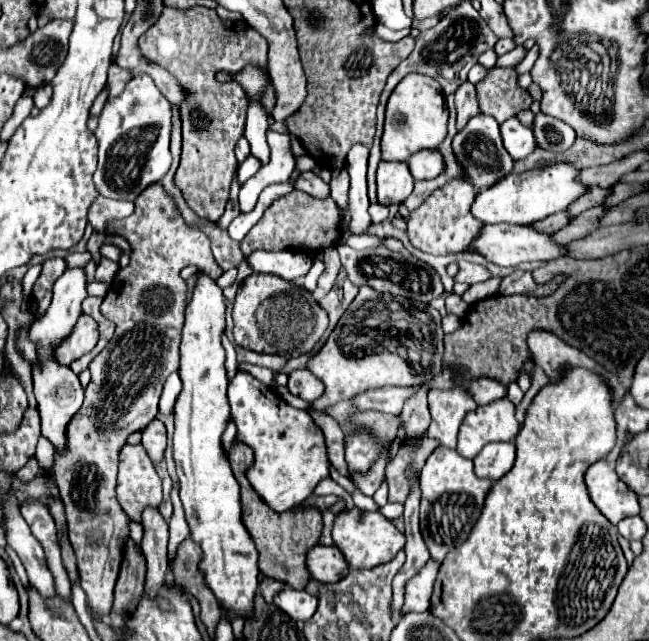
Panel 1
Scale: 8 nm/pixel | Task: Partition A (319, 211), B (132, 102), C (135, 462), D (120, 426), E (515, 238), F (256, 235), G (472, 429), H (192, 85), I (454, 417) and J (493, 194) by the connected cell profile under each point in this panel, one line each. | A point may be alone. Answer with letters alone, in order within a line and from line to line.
A F
B
C
D
E
G
H
I
J

